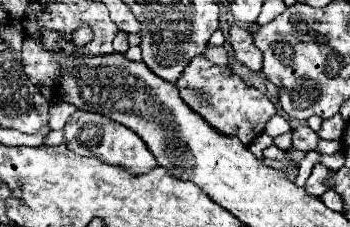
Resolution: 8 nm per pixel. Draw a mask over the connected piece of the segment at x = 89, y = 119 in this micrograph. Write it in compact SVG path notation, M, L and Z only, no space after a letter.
M77 110L65 124L63 128L65 132L65 144L69 150L73 150L79 156L95 156L101 162L109 162L109 164L121 164L121 166L129 166L131 174L143 174L143 170L149 170L153 166L157 166L155 156L149 152L149 148L145 146L145 142L127 126L113 122L101 114L91 114L91 112L83 112Z

